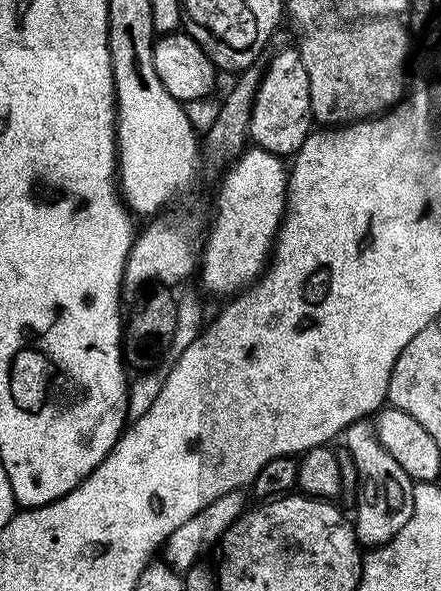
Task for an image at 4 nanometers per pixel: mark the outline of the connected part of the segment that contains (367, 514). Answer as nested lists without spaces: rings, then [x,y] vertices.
[[[368,420],[354,421],[352,425],[344,426],[343,433],[344,448],[351,451],[351,459],[357,472],[355,528],[358,542],[365,547],[385,545],[395,539],[395,535],[399,535],[399,531],[407,527],[407,519],[411,519],[415,482],[407,475],[407,471],[403,471],[403,467],[399,467],[399,463],[395,463],[395,459],[391,459],[389,452],[379,443],[377,432]]]

